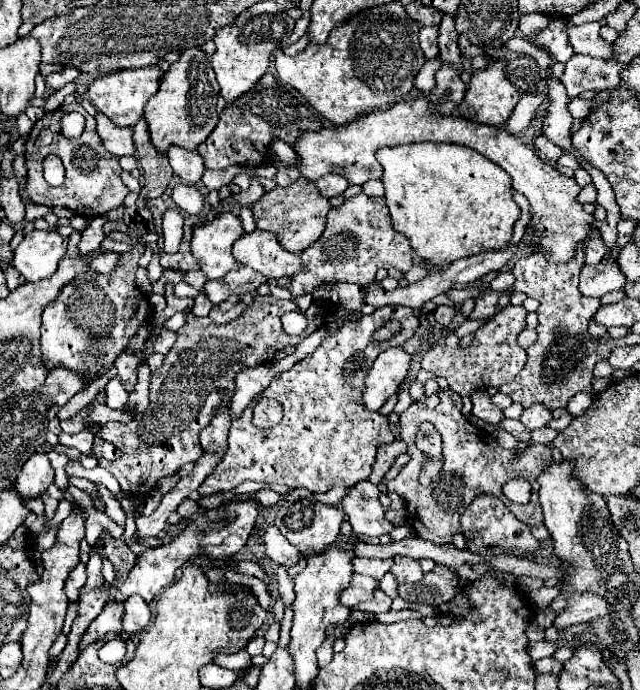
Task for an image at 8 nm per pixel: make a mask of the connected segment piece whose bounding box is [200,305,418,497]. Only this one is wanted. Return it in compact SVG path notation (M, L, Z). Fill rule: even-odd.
M386 305L376 309L370 315L364 315L356 321L344 321L342 327L330 337L326 337L312 355L300 359L292 369L278 373L272 383L256 396L244 409L240 419L232 421L230 437L228 437L228 451L222 459L222 463L216 467L216 471L202 483L200 495L212 495L224 489L234 489L236 485L244 481L262 481L262 483L282 483L288 487L304 487L312 493L324 493L332 485L344 485L354 487L356 483L368 479L372 473L372 463L376 459L376 445L380 443L392 443L396 437L390 431L388 417L380 413L370 413L362 405L362 389L364 389L364 377L370 371L374 359L386 351L388 347L400 347L408 339L414 337L418 331L418 317L410 307L398 307L398 305ZM388 319L398 319L404 327L402 331L384 343L372 343L372 333L382 327ZM262 397L280 401L284 409L284 417L276 427L270 429L256 429L252 425L253 409Z

